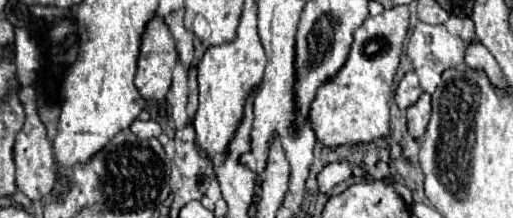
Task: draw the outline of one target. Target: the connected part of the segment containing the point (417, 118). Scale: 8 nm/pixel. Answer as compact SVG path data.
M424 93L416 105L412 105L406 111L406 119L408 119L408 133L414 139L422 139L426 133L426 125L430 121L430 95Z

